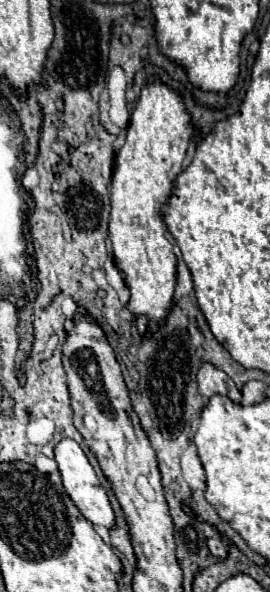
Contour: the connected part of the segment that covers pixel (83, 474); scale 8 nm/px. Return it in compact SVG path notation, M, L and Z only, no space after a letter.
M64 438L56 444L54 448L54 460L58 462L58 468L60 468L60 474L62 474L62 482L66 486L66 492L68 496L74 500L74 504L78 506L78 510L82 512L82 516L86 520L90 520L92 524L96 526L104 526L104 528L116 528L116 516L114 516L114 510L112 510L112 504L110 504L110 498L106 494L106 490L102 488L92 464L88 462L86 454L82 452L82 448L70 440L70 438Z

